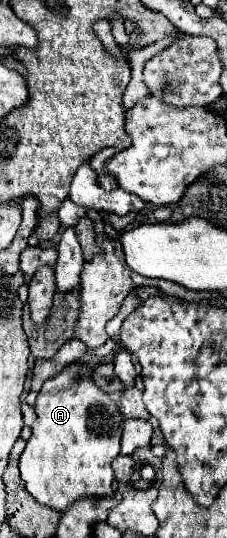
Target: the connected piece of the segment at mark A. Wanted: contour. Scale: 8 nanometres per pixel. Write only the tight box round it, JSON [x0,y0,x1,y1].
[20,362,122,512]

